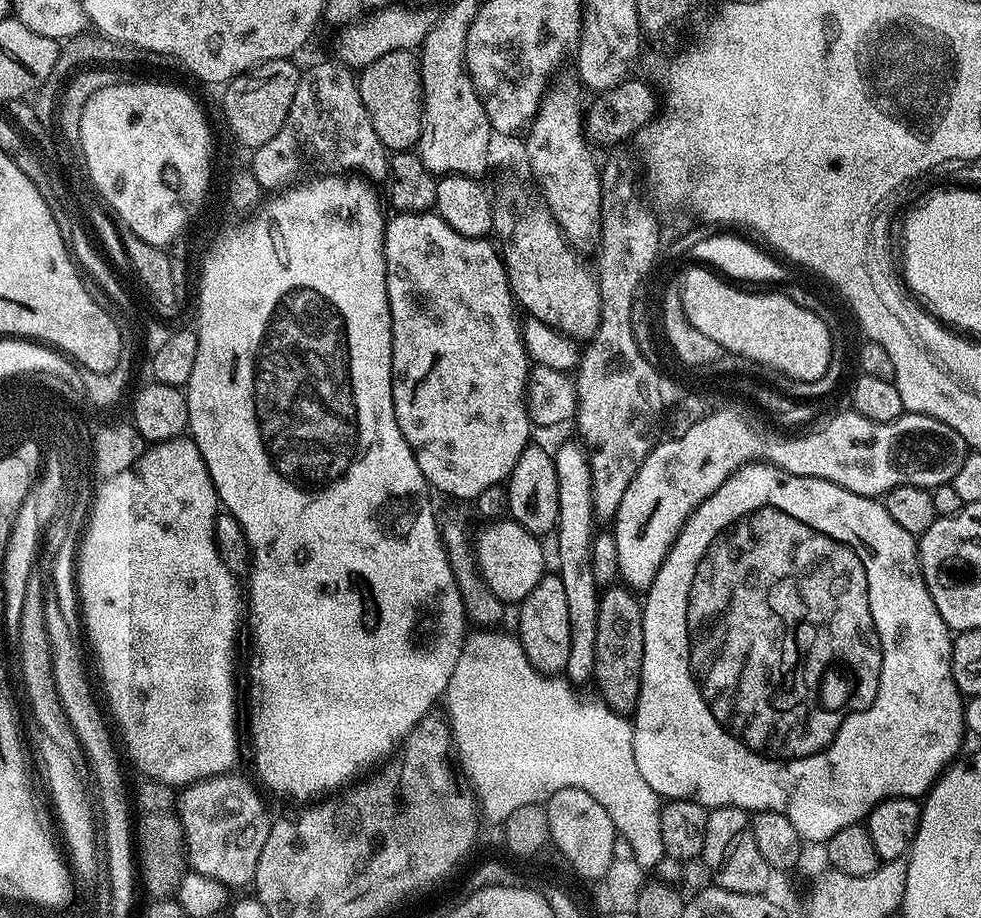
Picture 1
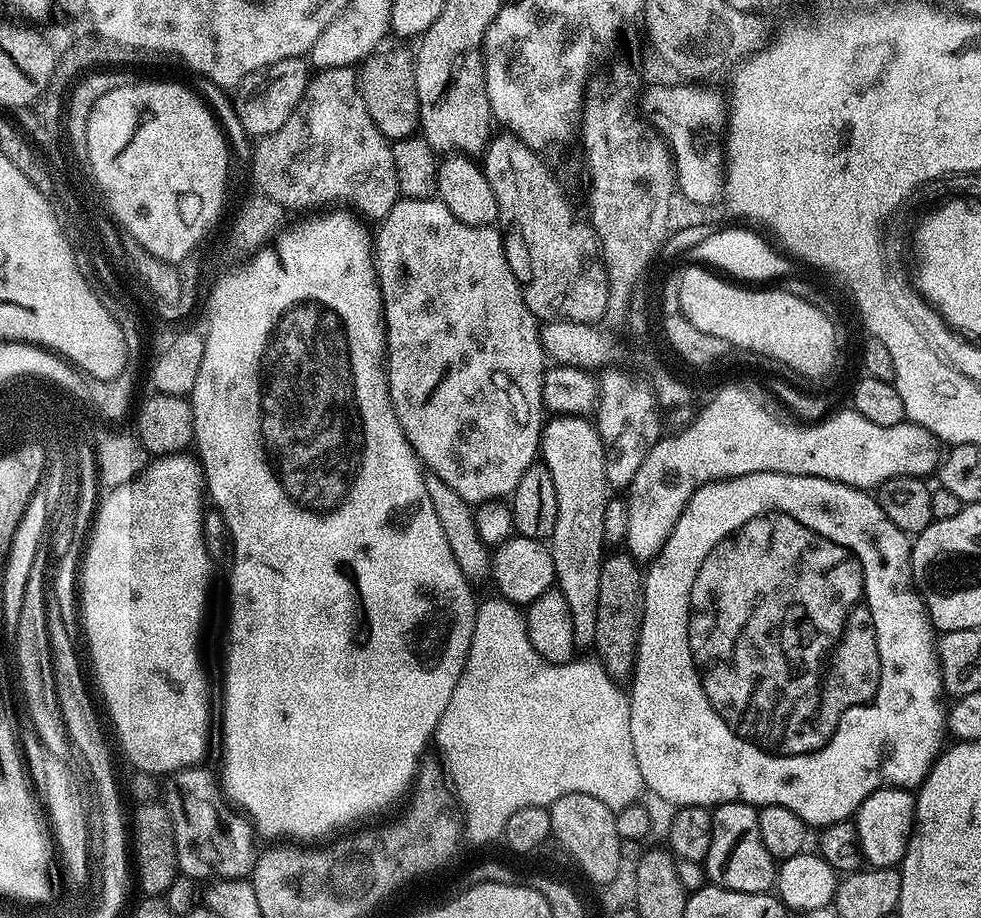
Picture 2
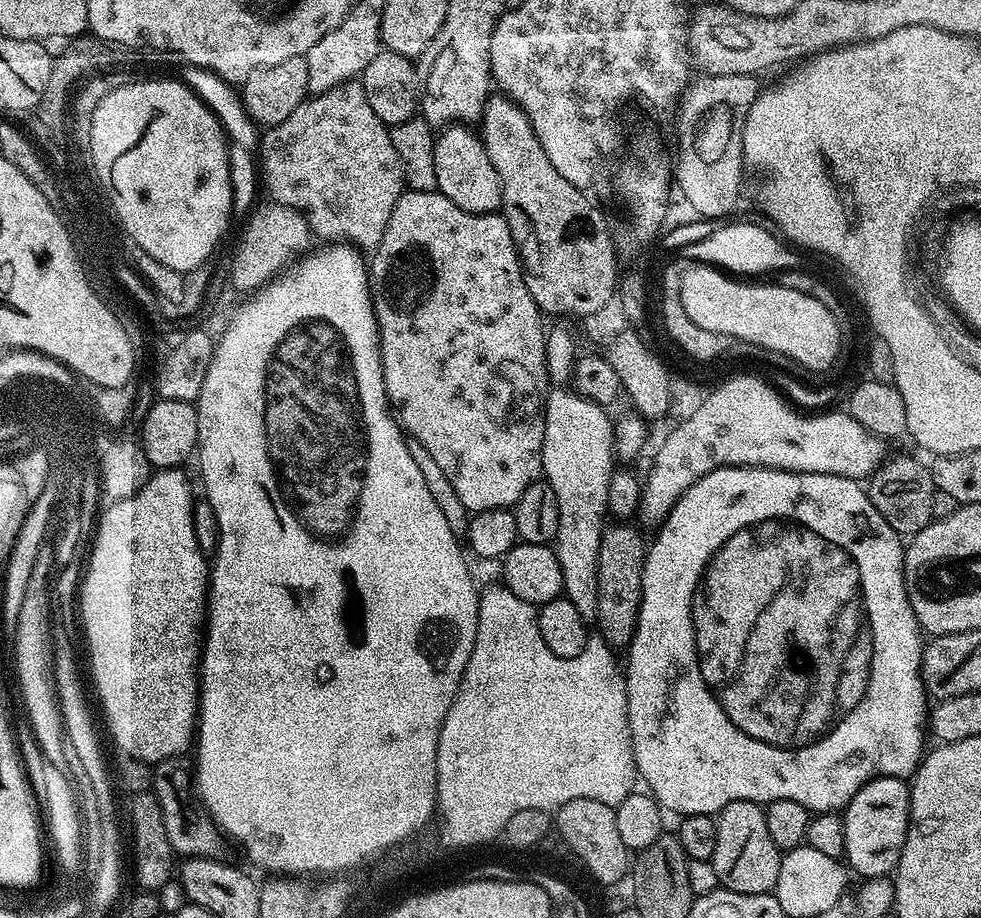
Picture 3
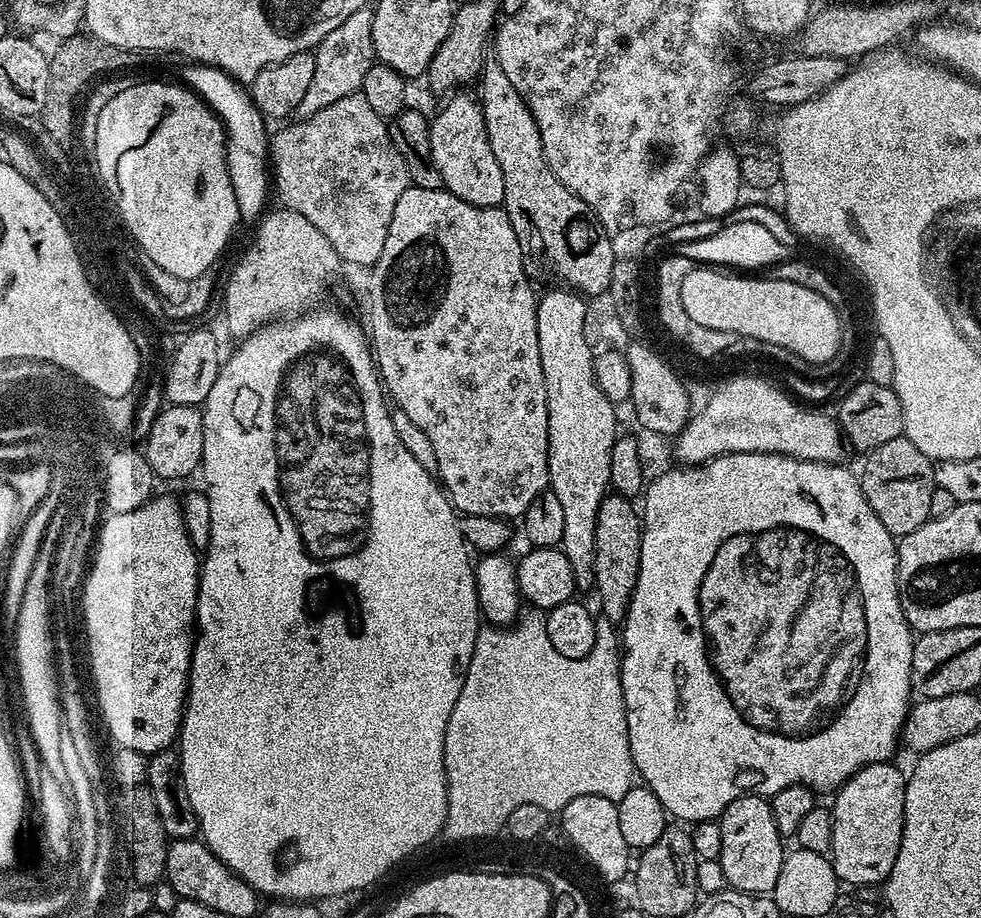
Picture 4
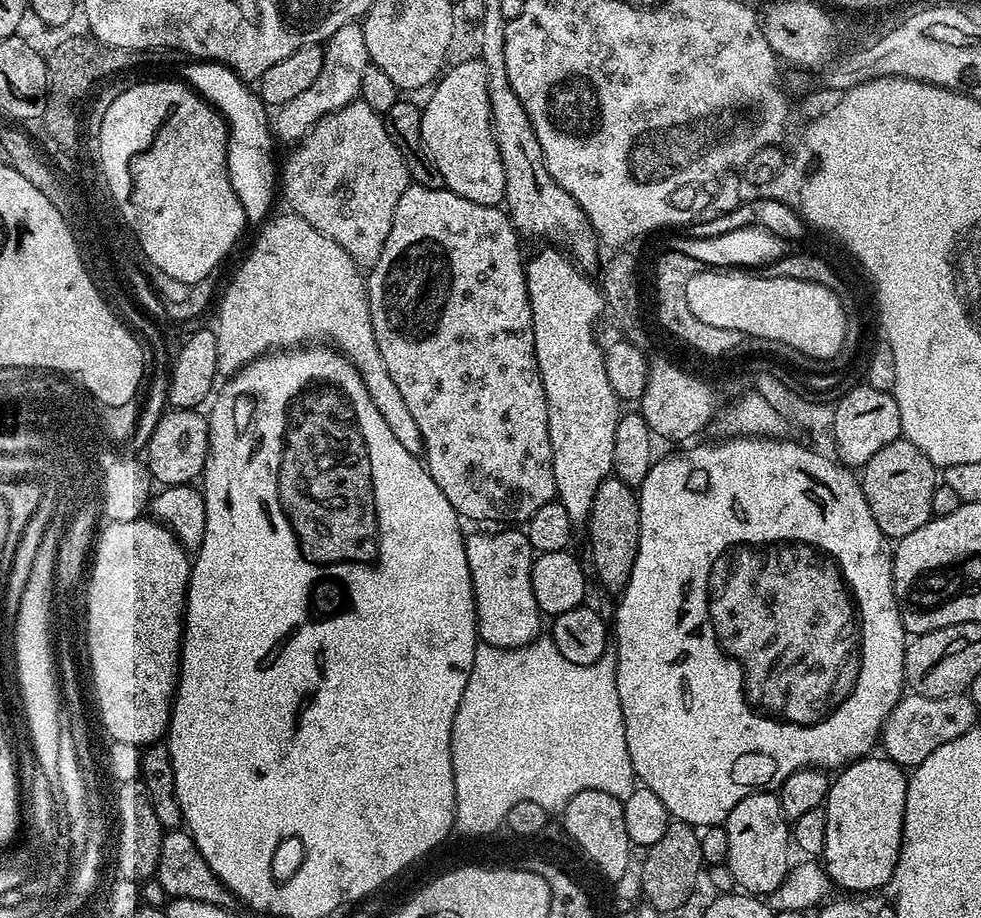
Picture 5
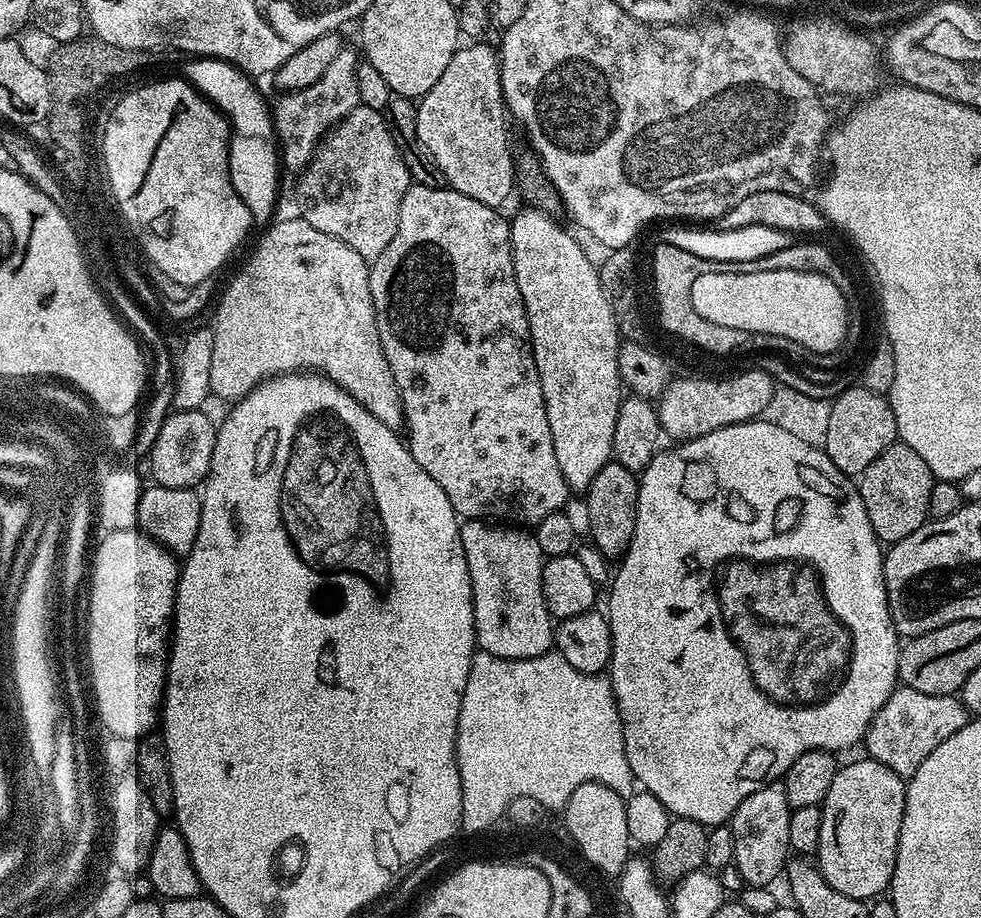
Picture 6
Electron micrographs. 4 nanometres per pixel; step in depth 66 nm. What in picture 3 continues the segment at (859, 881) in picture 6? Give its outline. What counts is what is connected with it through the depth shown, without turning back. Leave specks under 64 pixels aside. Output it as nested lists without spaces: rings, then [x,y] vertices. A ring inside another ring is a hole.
[[[876,776],[866,782],[850,798],[842,810],[844,818],[844,855],[847,867],[860,878],[888,876],[895,873],[896,864],[906,842],[910,822],[909,781],[898,776]]]

